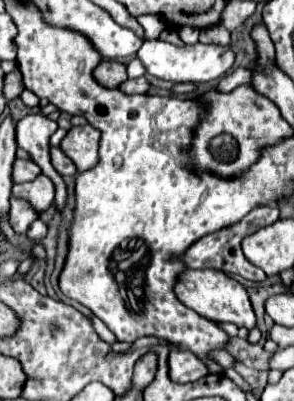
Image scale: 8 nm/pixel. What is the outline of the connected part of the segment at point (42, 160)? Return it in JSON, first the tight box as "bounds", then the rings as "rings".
{"bounds":[16,113,66,213],"rings":[[[30,113],[16,123],[16,145],[24,149],[36,165],[42,167],[42,173],[48,175],[56,187],[56,211],[62,213],[66,207],[66,183],[62,175],[50,163],[50,135],[58,129],[58,123],[40,113]]]}

